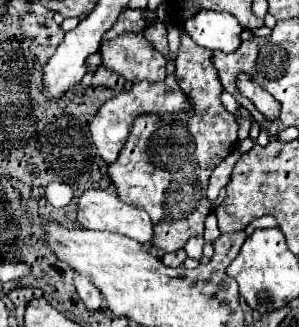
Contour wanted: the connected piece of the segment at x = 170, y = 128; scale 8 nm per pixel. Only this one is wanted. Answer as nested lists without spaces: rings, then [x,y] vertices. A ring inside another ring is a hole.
[[[184,29],[180,31],[180,49],[176,57],[176,81],[180,89],[186,93],[186,97],[190,97],[190,103],[194,105],[194,109],[190,109],[190,113],[168,113],[166,117],[158,117],[154,113],[136,117],[124,149],[120,151],[116,163],[108,167],[108,173],[116,187],[118,197],[124,203],[142,207],[150,215],[154,223],[154,247],[158,249],[160,255],[178,251],[186,245],[186,241],[192,235],[204,233],[204,219],[210,213],[210,201],[206,197],[210,173],[222,159],[226,159],[234,151],[238,141],[236,119],[224,109],[220,101],[222,83],[218,81],[218,71],[212,65],[212,55],[206,55],[206,49],[202,47],[190,47],[190,35]]]

